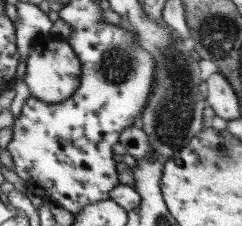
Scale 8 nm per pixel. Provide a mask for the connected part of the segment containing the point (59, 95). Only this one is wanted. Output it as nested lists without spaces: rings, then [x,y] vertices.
[[[49,40],[37,41],[26,61],[25,84],[31,95],[49,104],[63,102],[71,98],[81,83],[82,64],[75,56],[67,41]]]

